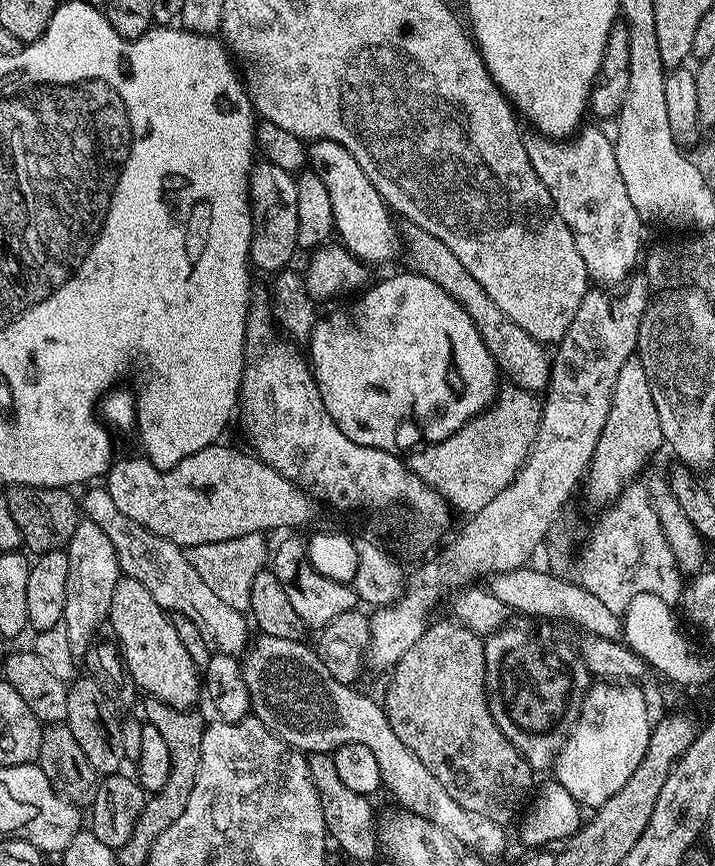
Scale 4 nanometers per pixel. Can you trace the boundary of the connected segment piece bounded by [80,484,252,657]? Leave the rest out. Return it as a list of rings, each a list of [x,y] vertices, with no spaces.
[[[96,484],[86,491],[88,492],[80,498],[81,511],[110,538],[111,545],[118,554],[121,573],[141,582],[153,595],[154,602],[157,602],[164,611],[189,618],[213,653],[234,657],[243,655],[252,638],[247,615],[234,610],[211,590],[199,577],[198,570],[190,565],[188,555],[181,546],[154,534],[153,531],[146,530],[144,526],[139,526],[134,519],[127,518],[115,506],[107,487]]]

